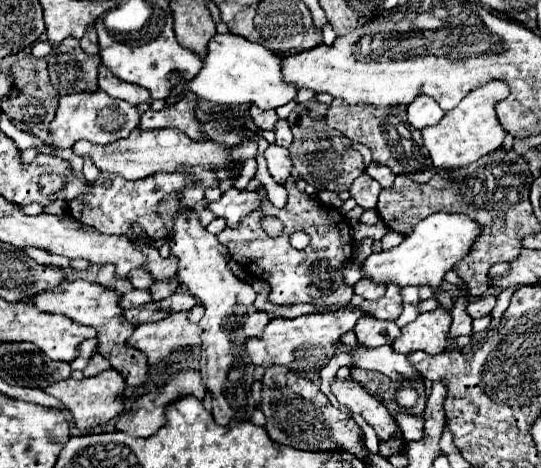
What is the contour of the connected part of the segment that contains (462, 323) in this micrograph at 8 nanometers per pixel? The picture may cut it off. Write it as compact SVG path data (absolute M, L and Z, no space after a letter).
M459 294L459 298L455 300L453 304L453 310L451 310L451 316L453 316L453 324L451 324L451 344L447 348L453 350L453 338L459 336L459 334L471 334L473 326L473 318L467 314L467 298L463 294Z

